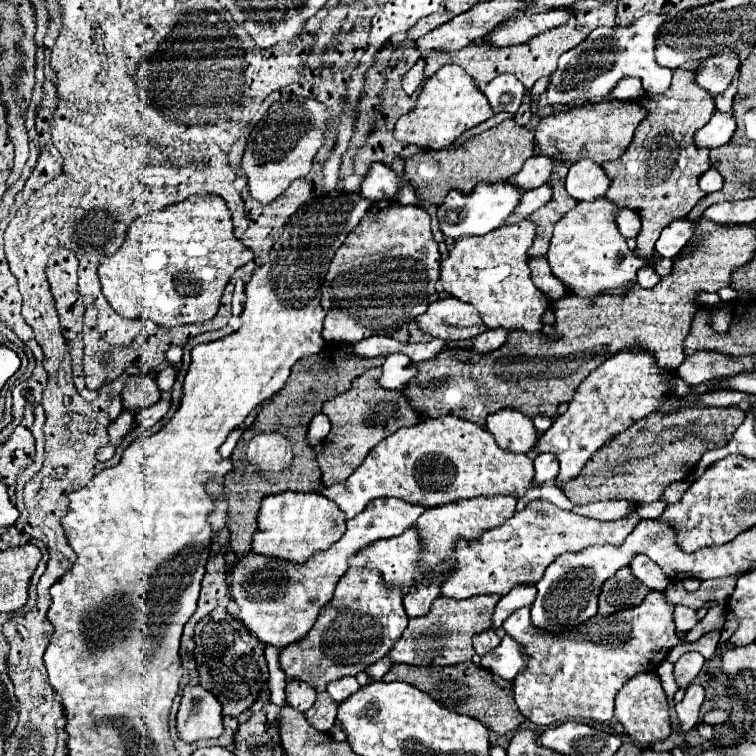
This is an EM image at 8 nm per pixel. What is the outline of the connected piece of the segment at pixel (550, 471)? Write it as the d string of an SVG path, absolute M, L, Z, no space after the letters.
M540 453L534 459L534 483L538 485L552 485L558 475L558 459L552 453Z

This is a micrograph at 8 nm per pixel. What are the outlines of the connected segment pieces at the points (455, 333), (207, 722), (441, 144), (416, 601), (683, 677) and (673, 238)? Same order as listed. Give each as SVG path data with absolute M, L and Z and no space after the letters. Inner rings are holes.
M444 297L428 305L428 311L416 317L418 327L436 339L468 341L484 333L484 321L476 315L476 307L460 303L456 297Z
M186 685L178 709L180 737L186 743L194 743L198 739L220 737L222 731L222 705L218 699L200 685Z
M444 65L422 85L414 109L398 119L394 135L396 139L422 149L444 149L450 147L464 131L480 125L492 115L494 111L484 93L476 87L474 79L458 65Z
M432 583L432 585L422 585L416 587L416 591L412 591L412 595L403 597L403 606L406 609L408 617L420 617L426 615L426 611L430 611L432 601L440 597L440 585Z
M684 653L674 665L674 679L678 687L686 689L692 683L692 679L700 673L702 665L704 665L704 657L700 653Z
M678 219L664 227L660 239L656 241L656 253L660 257L674 259L678 253L686 247L686 243L692 239L692 231L698 227L698 221L688 221L688 219Z

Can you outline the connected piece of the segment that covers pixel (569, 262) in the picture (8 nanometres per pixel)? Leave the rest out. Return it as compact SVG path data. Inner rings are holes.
M596 199L596 203L578 203L564 219L554 225L554 235L548 249L548 263L552 273L564 281L574 295L596 297L608 289L618 289L636 277L636 271L646 265L626 245L626 239L616 231L612 223L612 201Z

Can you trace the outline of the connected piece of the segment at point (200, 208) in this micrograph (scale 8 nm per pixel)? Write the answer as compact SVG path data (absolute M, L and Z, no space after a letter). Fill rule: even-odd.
M194 195L184 199L182 203L166 207L164 211L152 211L136 219L132 227L128 227L124 247L116 255L102 259L98 267L102 293L108 299L110 307L126 319L150 320L160 327L210 321L218 311L218 303L224 287L230 281L230 275L254 257L254 253L246 249L232 235L232 231L234 227L226 201L216 195Z

